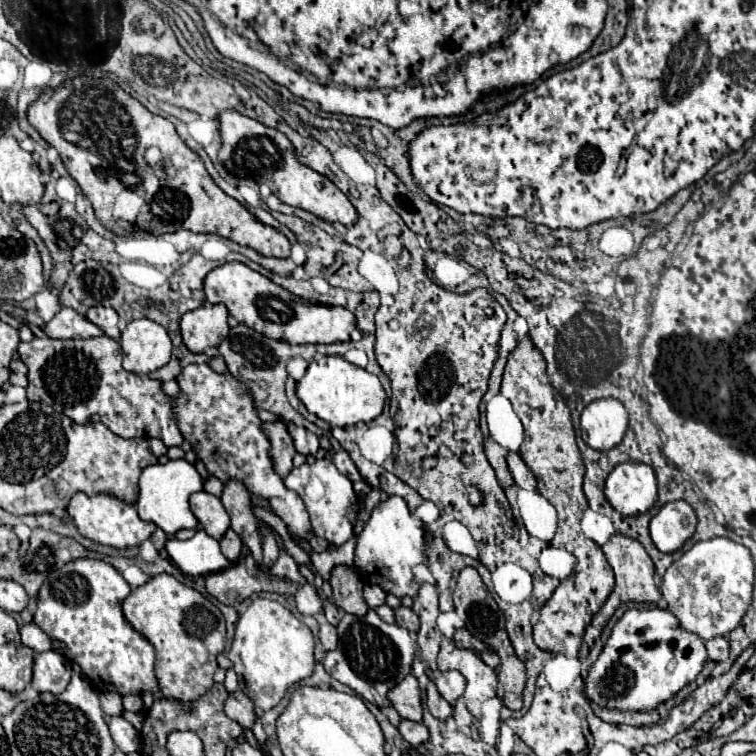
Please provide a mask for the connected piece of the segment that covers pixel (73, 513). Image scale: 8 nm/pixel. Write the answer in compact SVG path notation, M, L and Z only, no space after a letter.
M79 492L79 494L75 494L75 496L71 498L67 512L69 512L69 516L75 520L77 530L79 530L81 536L85 536L85 538L89 538L89 540L93 540L93 542L99 542L99 544L117 548L117 550L139 546L141 542L149 540L151 534L157 530L157 526L155 526L153 522L143 522L143 520L137 516L135 506L129 506L129 504L125 504L123 500L111 498L111 496L107 496L107 494L85 496L85 494Z

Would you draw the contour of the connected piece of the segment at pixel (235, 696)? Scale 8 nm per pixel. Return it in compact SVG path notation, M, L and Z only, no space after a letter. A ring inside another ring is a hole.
M241 690L229 694L229 698L225 702L225 714L231 720L235 720L237 724L241 724L243 728L251 728L253 726L253 720L255 720L253 702Z

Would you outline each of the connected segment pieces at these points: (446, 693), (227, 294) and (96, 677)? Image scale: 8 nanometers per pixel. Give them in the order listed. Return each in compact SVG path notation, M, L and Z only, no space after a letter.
M445 670L445 672L437 672L435 674L435 686L439 690L439 694L449 702L455 704L455 700L463 694L465 690L465 678L461 672L457 670Z
M227 262L213 268L203 278L203 292L207 302L227 306L229 314L239 324L245 324L273 340L289 344L333 344L347 342L349 334L355 330L355 316L349 310L305 302L241 262Z
M73 560L59 570L53 570L43 586L39 588L37 596L37 610L33 614L33 624L37 624L49 638L59 640L65 644L65 658L77 662L81 672L91 680L97 690L107 692L109 688L117 690L119 694L143 694L145 690L157 692L155 680L155 652L141 634L137 634L123 618L121 604L129 596L131 588L123 580L123 576L103 560Z

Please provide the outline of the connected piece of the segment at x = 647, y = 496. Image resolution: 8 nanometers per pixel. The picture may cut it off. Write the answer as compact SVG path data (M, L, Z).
M617 464L605 480L605 498L623 516L647 512L657 500L657 478L649 464Z

